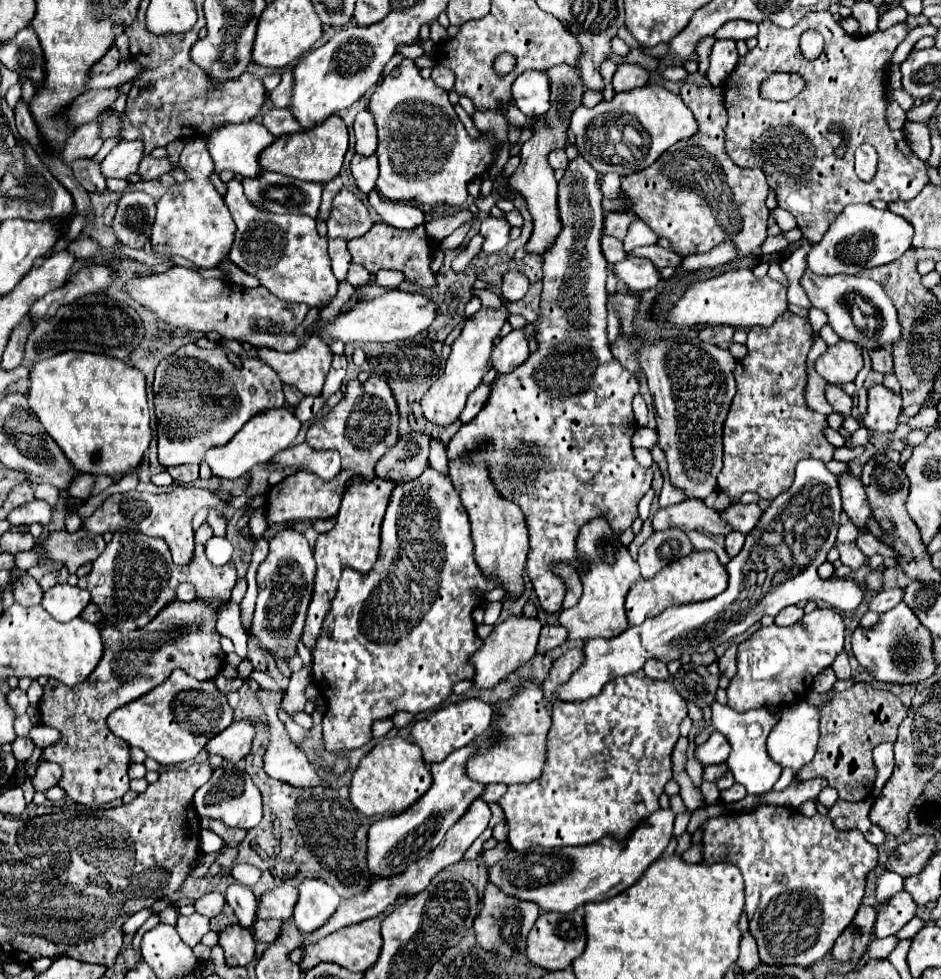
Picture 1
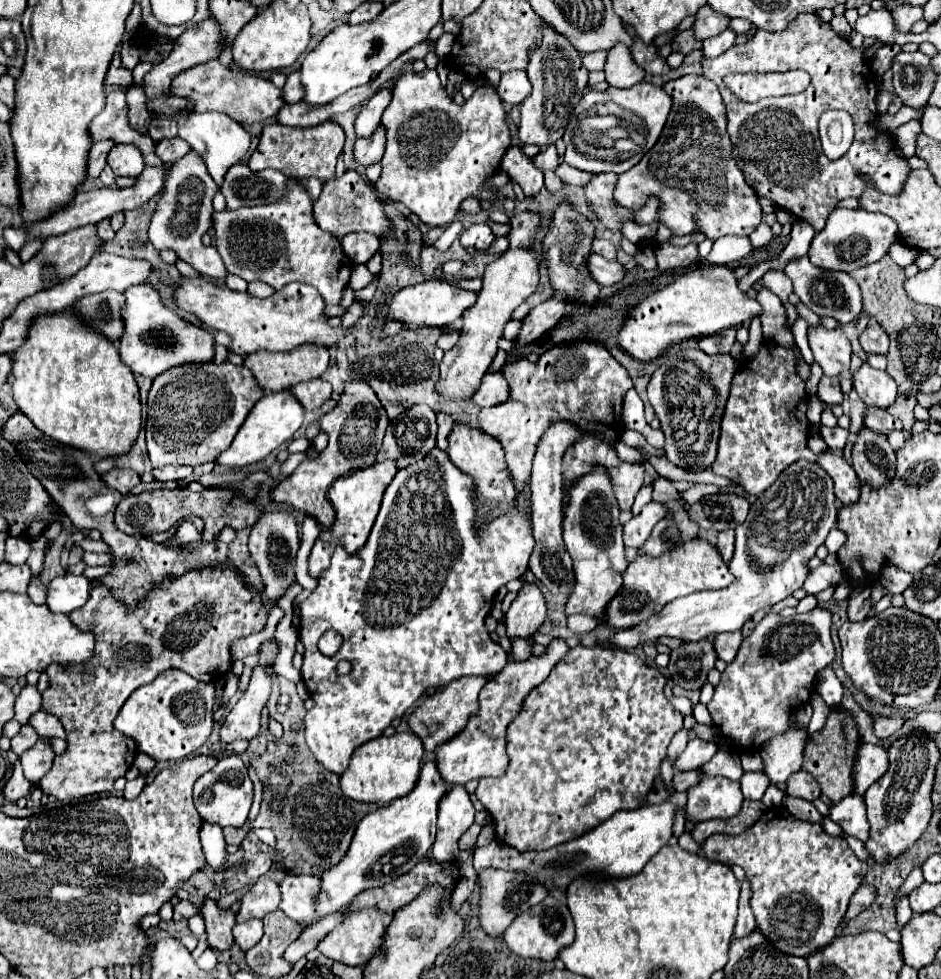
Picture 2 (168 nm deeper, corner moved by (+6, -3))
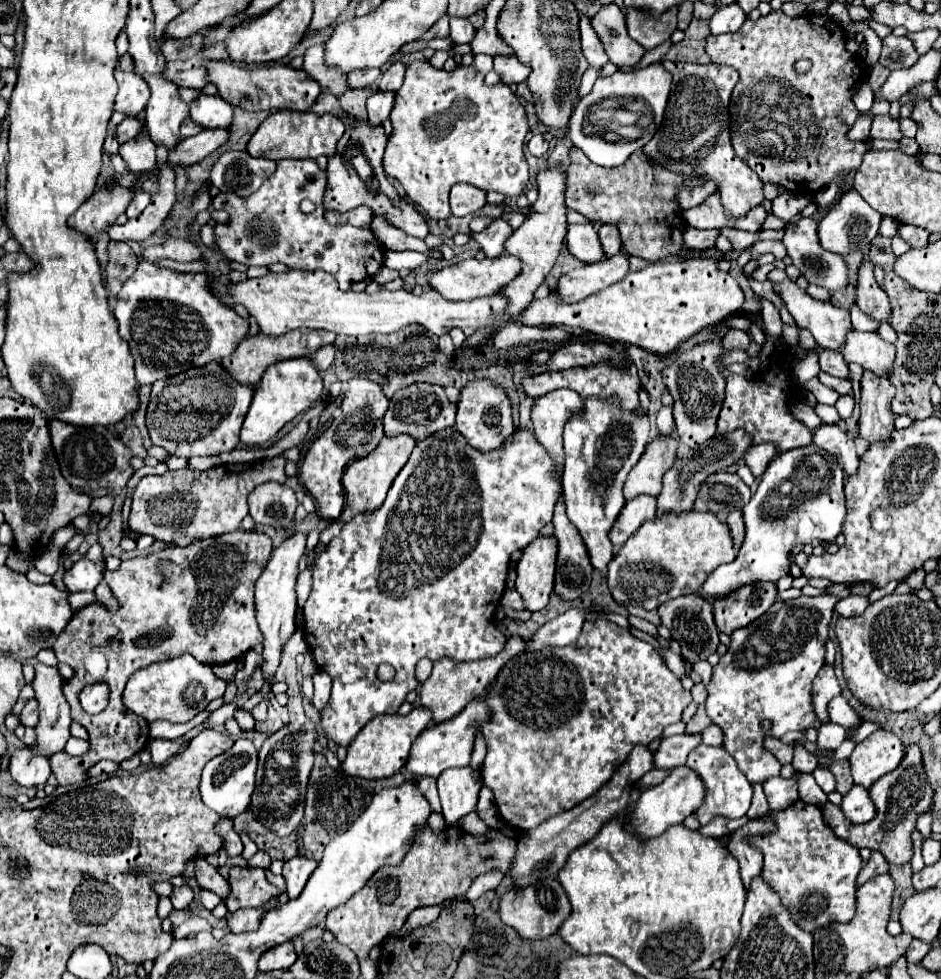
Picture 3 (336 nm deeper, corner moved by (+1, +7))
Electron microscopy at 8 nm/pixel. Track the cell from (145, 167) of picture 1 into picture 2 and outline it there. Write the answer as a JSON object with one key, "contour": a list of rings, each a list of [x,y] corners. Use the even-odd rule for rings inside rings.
{"contour":[[[172,138],[172,140],[162,140],[156,144],[156,156],[162,162],[176,162],[180,160],[184,154],[190,152],[190,146],[186,142],[182,142],[180,138]]]}

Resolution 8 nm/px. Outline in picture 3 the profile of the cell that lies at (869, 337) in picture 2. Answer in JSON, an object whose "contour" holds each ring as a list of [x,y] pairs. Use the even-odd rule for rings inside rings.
{"contour":[[[865,258],[861,268],[859,268],[859,278],[857,278],[855,292],[857,292],[857,306],[865,314],[869,314],[877,322],[889,320],[889,314],[891,314],[889,298],[887,298],[885,290],[877,284],[869,258]]]}

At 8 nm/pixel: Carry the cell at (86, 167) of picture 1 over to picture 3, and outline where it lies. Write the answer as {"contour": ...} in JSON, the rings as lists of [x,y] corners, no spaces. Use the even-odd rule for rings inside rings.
{"contour":[[[125,118],[119,126],[117,126],[117,138],[119,142],[127,142],[135,136],[139,136],[143,132],[143,124],[137,120],[137,118]]]}

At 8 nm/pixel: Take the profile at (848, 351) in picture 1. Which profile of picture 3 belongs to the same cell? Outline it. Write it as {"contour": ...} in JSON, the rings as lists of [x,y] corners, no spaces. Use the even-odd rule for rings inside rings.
{"contour":[[[771,270],[767,274],[767,280],[773,284],[773,286],[779,286],[781,292],[779,296],[783,298],[785,302],[785,308],[789,310],[789,314],[793,316],[795,324],[799,328],[805,328],[813,334],[815,342],[823,348],[829,348],[829,350],[839,350],[843,344],[845,344],[845,336],[847,332],[851,330],[851,318],[849,318],[849,312],[845,308],[839,308],[839,306],[833,306],[831,302],[821,302],[821,300],[815,300],[813,296],[807,294],[807,290],[801,290],[797,286],[797,282],[789,280],[789,276],[785,274],[785,270]]]}

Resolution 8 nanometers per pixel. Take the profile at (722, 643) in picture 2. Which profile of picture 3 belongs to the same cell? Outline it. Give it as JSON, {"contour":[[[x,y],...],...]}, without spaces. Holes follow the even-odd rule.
{"contour":[[[763,582],[763,586],[743,586],[743,590],[735,590],[731,598],[715,602],[713,614],[715,624],[721,632],[731,634],[735,628],[743,628],[749,622],[757,620],[763,612],[777,602],[777,584]]]}

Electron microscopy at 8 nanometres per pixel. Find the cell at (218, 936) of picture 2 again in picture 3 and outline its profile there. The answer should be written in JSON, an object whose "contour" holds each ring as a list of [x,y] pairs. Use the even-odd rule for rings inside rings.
{"contour":[[[195,856],[193,862],[195,862],[195,878],[197,878],[199,886],[213,890],[221,898],[227,898],[227,894],[229,894],[227,880],[203,856]]]}

